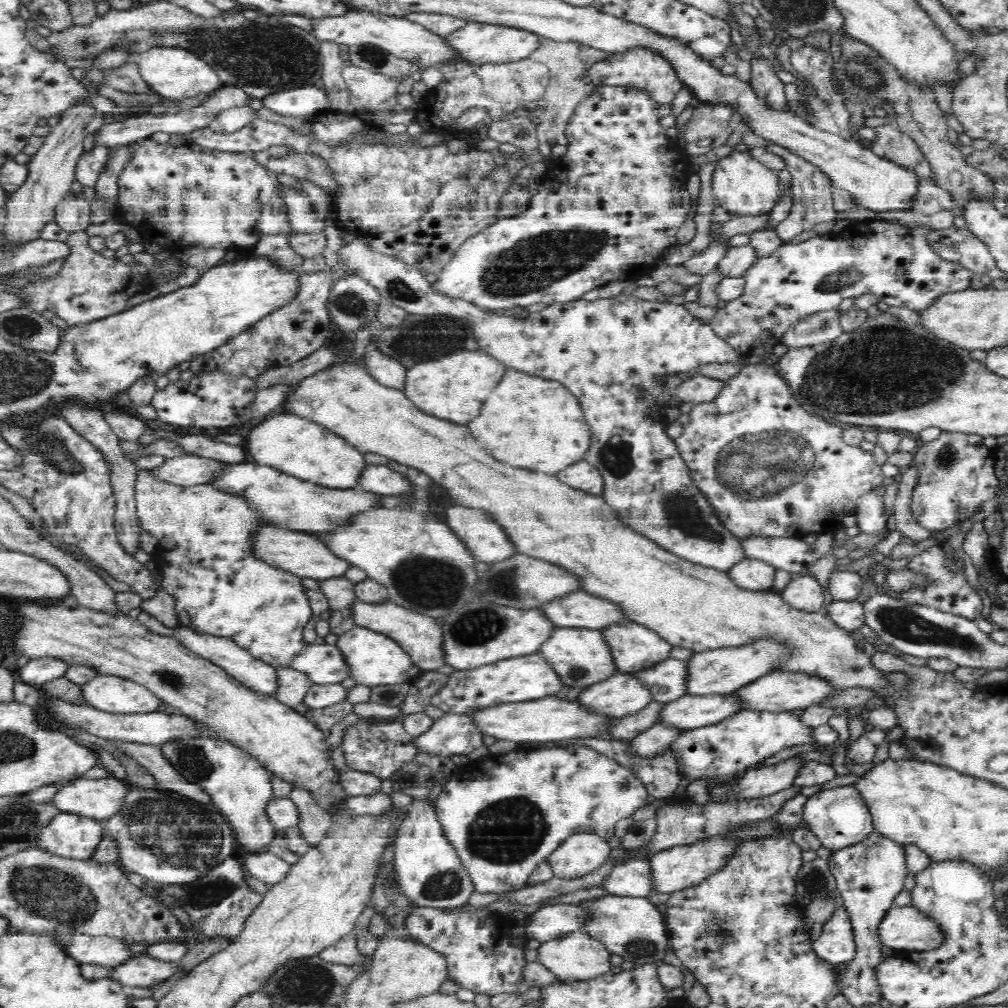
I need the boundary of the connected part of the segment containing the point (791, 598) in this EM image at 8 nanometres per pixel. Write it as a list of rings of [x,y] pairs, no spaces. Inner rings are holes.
[[[810,572],[794,576],[781,596],[792,606],[808,612],[820,611],[824,602],[822,585]]]

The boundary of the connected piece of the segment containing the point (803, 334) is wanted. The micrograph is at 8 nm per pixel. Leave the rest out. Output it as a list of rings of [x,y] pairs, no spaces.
[[[828,309],[805,316],[788,327],[782,343],[788,347],[830,344],[844,334],[840,318],[841,313],[837,309]]]

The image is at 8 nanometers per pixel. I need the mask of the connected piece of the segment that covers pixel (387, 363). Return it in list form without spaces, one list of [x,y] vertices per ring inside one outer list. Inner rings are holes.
[[[371,348],[366,353],[370,374],[386,388],[405,392],[407,368]]]

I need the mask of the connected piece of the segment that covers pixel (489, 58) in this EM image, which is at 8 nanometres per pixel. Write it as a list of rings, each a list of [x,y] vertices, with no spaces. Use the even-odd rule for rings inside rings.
[[[468,21],[462,28],[448,34],[446,39],[464,55],[468,64],[502,63],[528,58],[534,50],[542,46],[542,36],[530,29],[514,27],[514,25],[494,24]]]

